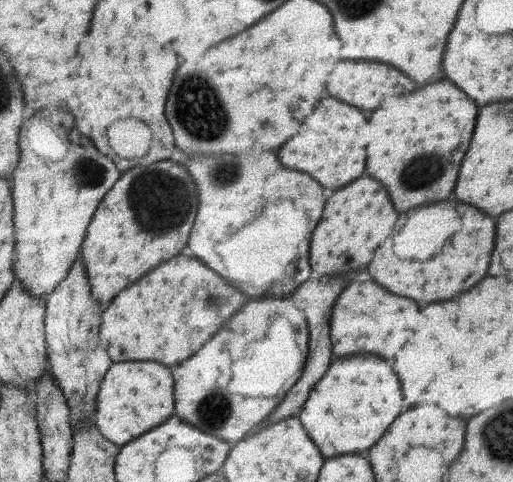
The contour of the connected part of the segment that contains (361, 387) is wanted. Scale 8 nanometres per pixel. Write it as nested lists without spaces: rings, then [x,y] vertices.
[[[357,354],[331,364],[329,372],[313,388],[299,417],[325,456],[341,456],[375,446],[403,412],[403,402],[401,380],[385,358]]]

